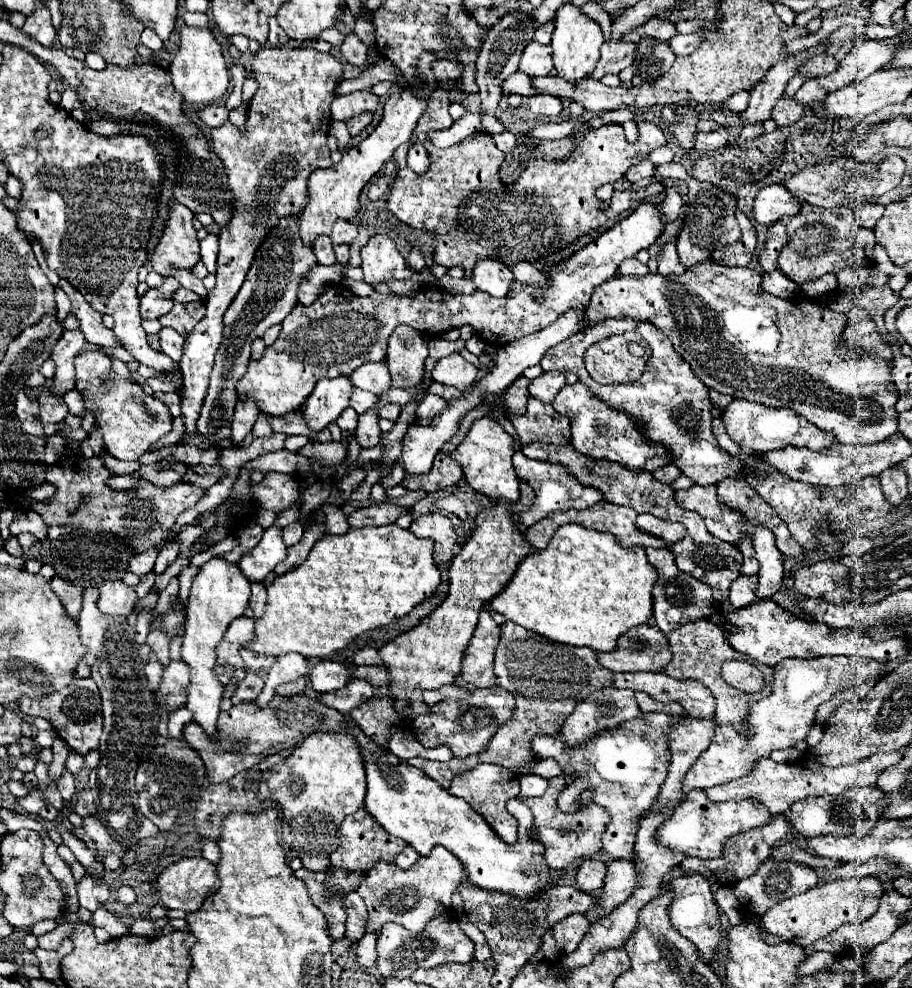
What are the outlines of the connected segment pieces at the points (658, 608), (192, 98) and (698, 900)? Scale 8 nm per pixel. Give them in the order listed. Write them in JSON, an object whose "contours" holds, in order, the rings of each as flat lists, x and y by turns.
{"contours":[[[646,547,646,553,648,553,650,565,658,571,658,581,654,585,654,619,662,633,670,633,676,627,690,623,694,619,710,619,718,613,718,609,714,609,716,601,712,599,710,587,694,579,692,575,680,571,674,563,674,555,668,549]],[[184,25,180,29,180,45,172,57,170,73,172,73,174,89,180,91,184,101,190,103,192,107,204,107,212,101,218,101,220,97,224,97,228,83,230,83,230,75,228,75,228,69,224,63,222,47,208,27,198,29,198,27]],[[684,875,684,877,672,879,670,883,672,883,672,891,674,891,674,899,668,909,672,925,686,939,690,939,696,945,700,961,712,963,712,959,720,951,720,945,724,941,724,933,720,929,720,913,718,913,718,905,714,901,710,883,702,875]]]}

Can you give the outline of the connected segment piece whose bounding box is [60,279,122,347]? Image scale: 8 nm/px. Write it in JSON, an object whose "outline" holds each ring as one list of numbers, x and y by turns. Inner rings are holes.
{"outline":[[60,279,60,289,68,295,68,299,72,301,72,313,78,317,80,321,80,329,86,337,88,343,94,345,102,345,102,347,122,347,120,339,116,339,112,329,106,329,102,323,102,315,98,311,94,311,84,297,64,279]]}

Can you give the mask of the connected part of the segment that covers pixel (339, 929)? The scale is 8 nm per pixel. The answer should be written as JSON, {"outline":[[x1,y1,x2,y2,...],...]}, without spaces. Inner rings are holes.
{"outline":[[328,867,320,873,298,869,294,873,308,887,308,893,314,905,324,913,328,921,328,935,338,941,344,939,344,895,348,891,356,891,356,887,364,881,364,871,344,871,340,867]]}

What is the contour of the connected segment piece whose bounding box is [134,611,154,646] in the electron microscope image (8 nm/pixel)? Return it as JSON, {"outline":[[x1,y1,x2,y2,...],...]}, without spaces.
{"outline":[[148,611,148,613,140,613,140,615,137,616,134,641,136,641,136,645,138,646,146,643,146,638,150,631,148,617,150,617,152,613,154,613,154,611]]}

